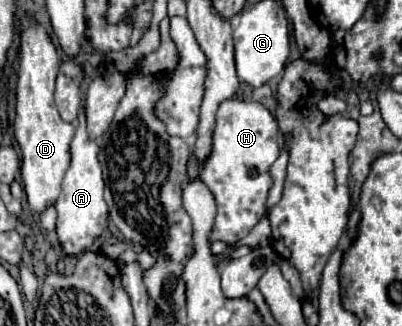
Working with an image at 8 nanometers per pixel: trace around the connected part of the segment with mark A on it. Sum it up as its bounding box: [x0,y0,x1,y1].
[55,115,109,255]

